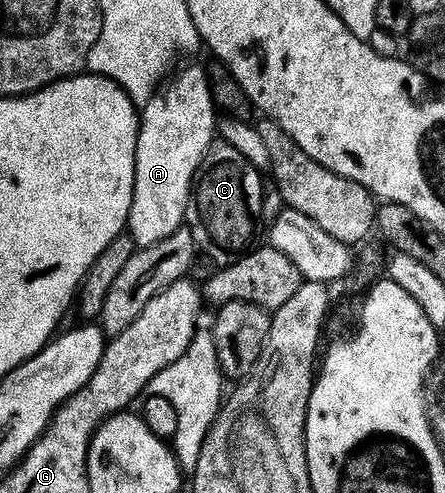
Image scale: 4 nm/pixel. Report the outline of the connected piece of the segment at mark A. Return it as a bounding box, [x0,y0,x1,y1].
[128,65,216,247]

